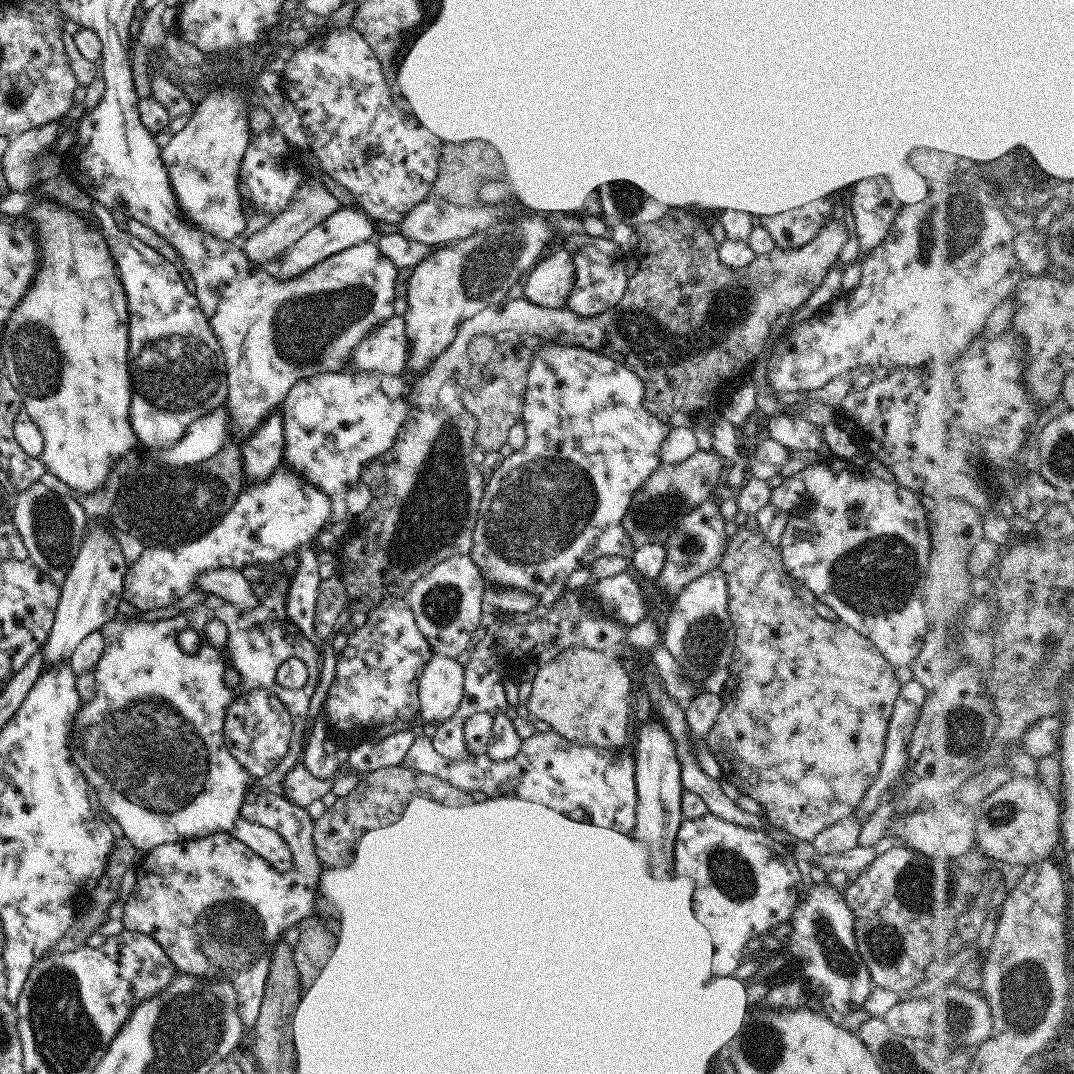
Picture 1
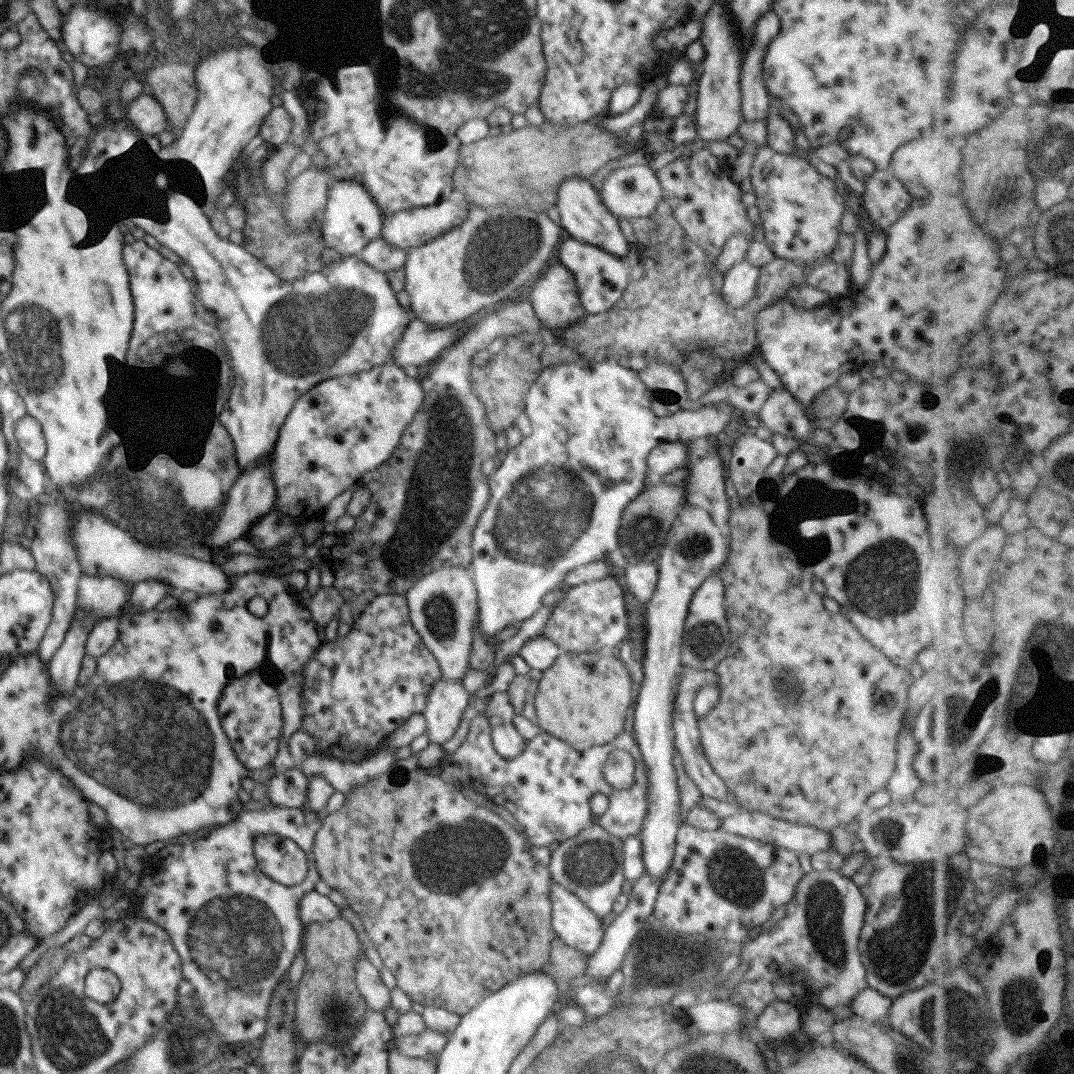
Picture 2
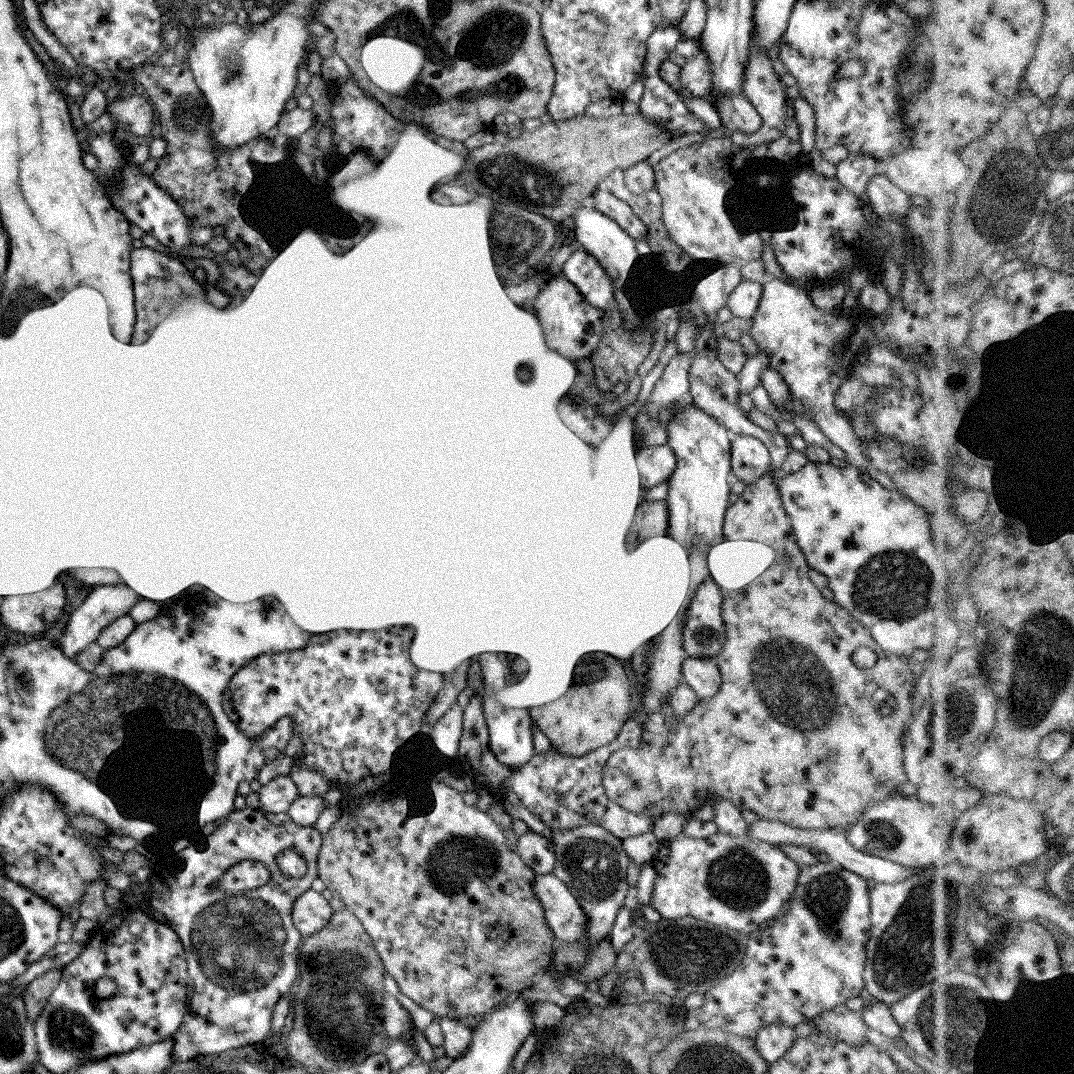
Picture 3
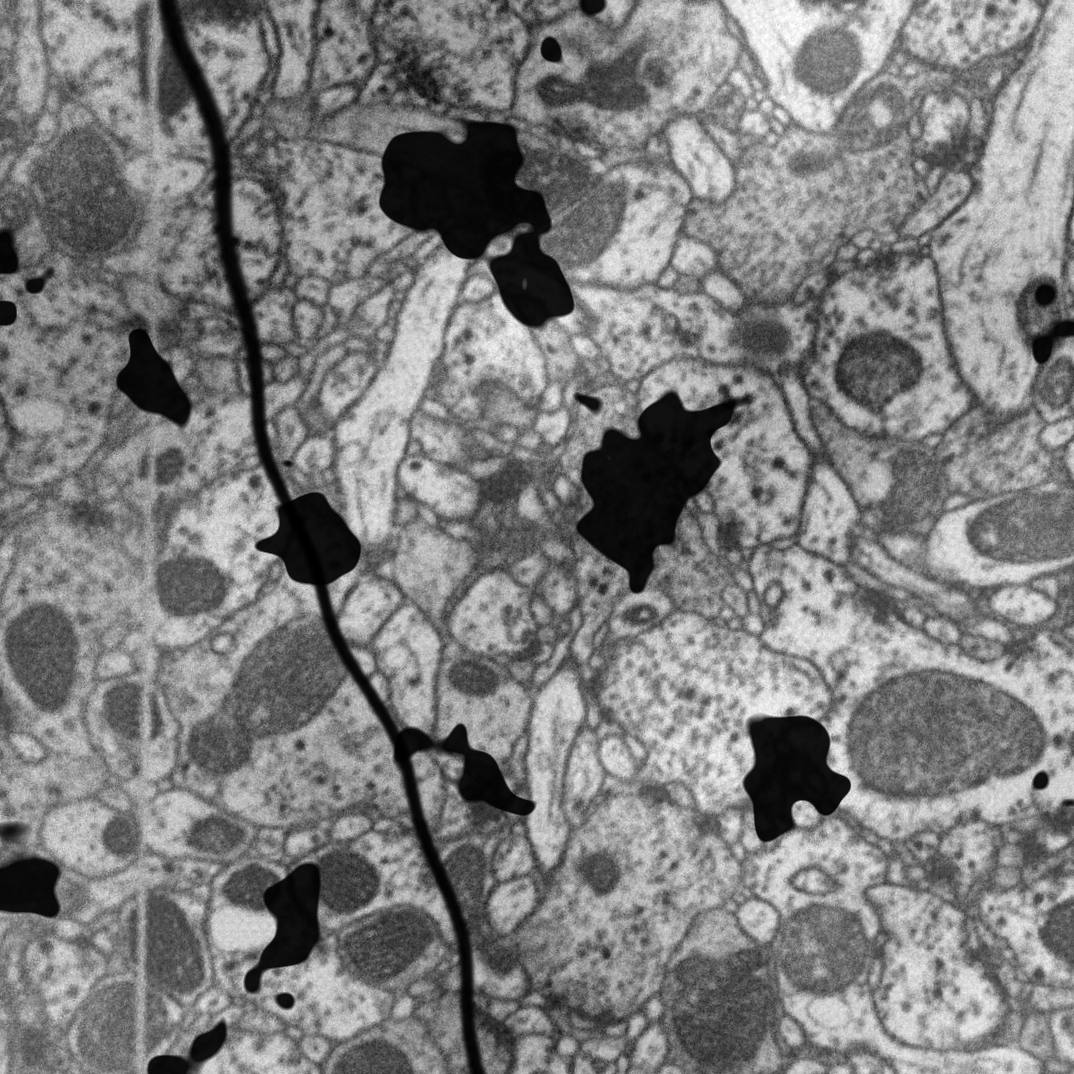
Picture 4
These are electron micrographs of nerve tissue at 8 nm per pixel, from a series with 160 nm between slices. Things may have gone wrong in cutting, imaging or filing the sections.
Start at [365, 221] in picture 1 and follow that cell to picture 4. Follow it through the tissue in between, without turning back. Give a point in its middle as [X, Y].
[709, 173]

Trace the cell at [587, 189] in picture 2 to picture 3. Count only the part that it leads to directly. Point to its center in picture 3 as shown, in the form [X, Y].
[613, 248]

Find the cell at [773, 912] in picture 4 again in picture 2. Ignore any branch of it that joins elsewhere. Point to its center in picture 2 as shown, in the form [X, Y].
[314, 907]

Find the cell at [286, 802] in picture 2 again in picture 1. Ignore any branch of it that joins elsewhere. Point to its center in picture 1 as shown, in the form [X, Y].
[300, 786]

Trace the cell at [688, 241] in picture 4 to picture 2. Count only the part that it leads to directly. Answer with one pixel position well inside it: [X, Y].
[411, 228]

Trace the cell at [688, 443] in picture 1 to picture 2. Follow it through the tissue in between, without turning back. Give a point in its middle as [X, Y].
[667, 457]

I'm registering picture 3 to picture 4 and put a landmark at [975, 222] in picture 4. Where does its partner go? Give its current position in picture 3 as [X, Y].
[96, 221]

